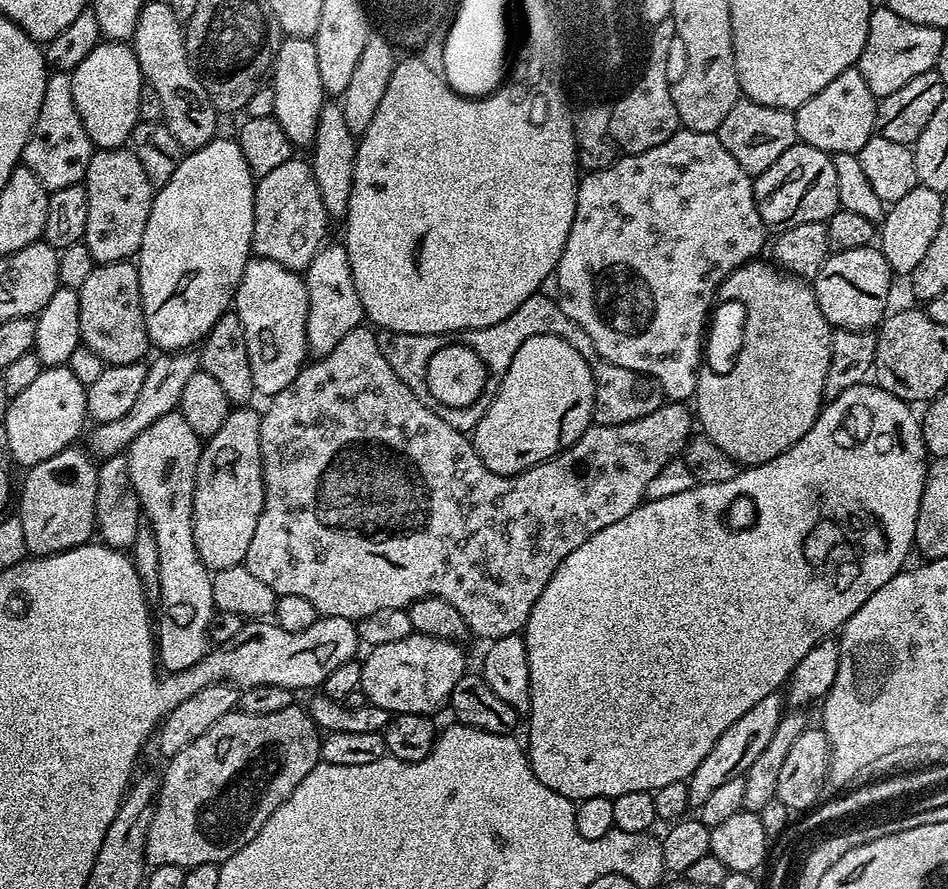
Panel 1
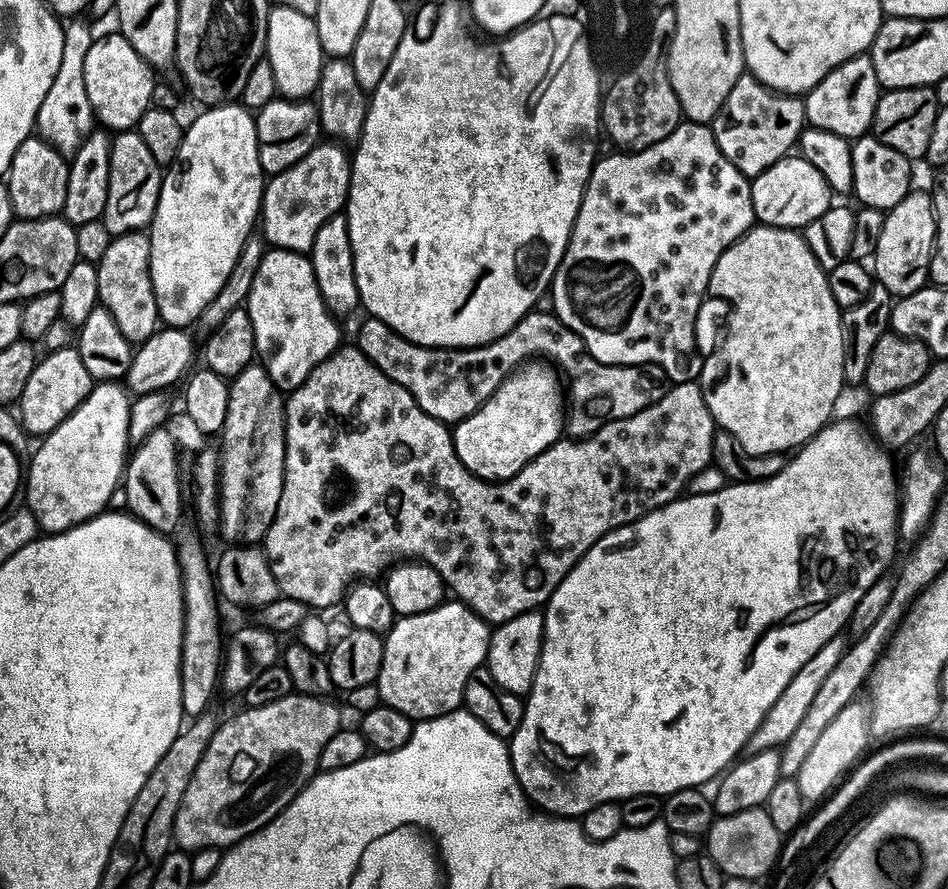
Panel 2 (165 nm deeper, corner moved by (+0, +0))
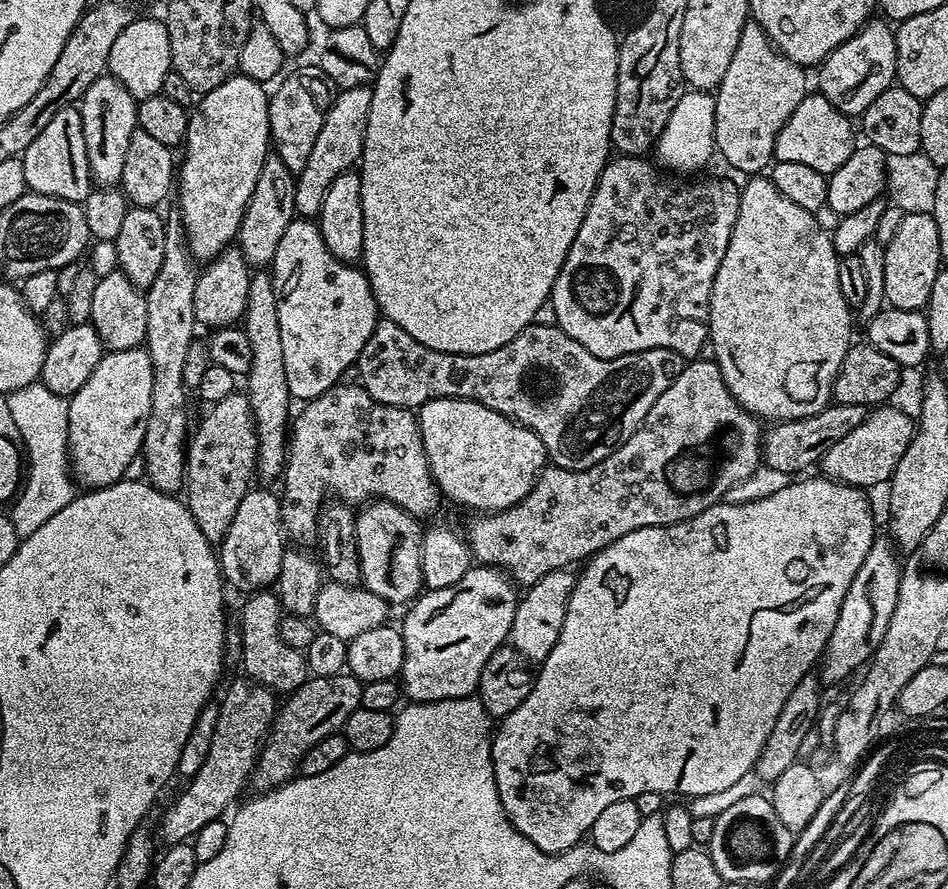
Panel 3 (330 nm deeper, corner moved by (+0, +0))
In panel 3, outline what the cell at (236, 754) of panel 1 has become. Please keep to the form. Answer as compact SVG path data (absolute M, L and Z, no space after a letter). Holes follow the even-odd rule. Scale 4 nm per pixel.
M339 674L332 677L313 675L300 689L291 693L288 700L279 705L272 731L260 749L260 757L256 760L256 771L250 781L256 790L271 790L288 783L297 775L300 760L314 746L314 742L322 742L330 734L341 731L348 715L360 707L363 683L351 674Z

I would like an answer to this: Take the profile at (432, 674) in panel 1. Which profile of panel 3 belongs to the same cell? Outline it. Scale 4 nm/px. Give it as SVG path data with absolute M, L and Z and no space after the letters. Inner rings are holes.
M473 566L454 586L429 588L411 601L402 623L404 661L398 680L403 695L417 704L472 696L480 687L482 666L508 640L518 599L515 590L501 569Z

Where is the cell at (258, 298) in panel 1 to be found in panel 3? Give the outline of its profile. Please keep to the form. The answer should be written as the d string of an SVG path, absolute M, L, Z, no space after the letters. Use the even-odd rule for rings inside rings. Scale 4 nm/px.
M297 218L286 226L270 265L270 275L278 302L286 386L293 401L307 402L341 383L340 375L355 365L378 323L376 299L359 267L334 258L326 250L320 225L312 218Z

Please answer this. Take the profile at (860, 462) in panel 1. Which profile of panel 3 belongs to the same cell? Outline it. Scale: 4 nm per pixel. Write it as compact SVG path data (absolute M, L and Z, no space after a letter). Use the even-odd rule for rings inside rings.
M823 474L811 476L793 479L782 490L778 490L778 494L770 494L770 498L758 498L758 502L746 502L745 504L721 502L702 510L702 514L677 524L650 526L642 530L634 530L630 534L622 534L622 538L610 542L610 546L603 548L583 565L583 568L585 567L584 573L581 571L576 577L576 585L570 594L570 602L566 606L566 622L562 622L562 634L558 634L558 642L554 642L554 650L550 650L550 654L539 665L540 672L538 668L530 694L526 694L526 702L522 702L522 706L518 706L518 710L503 717L495 725L492 737L494 782L498 786L498 798L506 810L510 822L518 830L518 834L530 838L530 842L534 842L534 846L538 846L538 850L543 852L570 850L591 833L598 814L602 814L602 810L606 810L606 806L623 800L635 800L638 794L646 794L646 790L665 794L677 792L680 796L716 796L719 792L730 791L747 772L751 773L755 769L758 758L762 754L762 746L766 746L766 738L770 738L770 730L774 730L774 722L778 722L778 714L782 714L782 706L786 706L786 698L790 698L790 690L794 690L794 686L798 686L798 682L802 682L805 676L817 667L818 661L823 657L824 648L828 645L828 639L834 630L834 622L838 622L838 614L842 610L842 598L846 598L846 590L850 590L850 582L854 582L854 574L858 574L858 566L862 566L866 554L870 554L872 541L878 536L876 524L872 521L872 512L868 509L868 500L864 497L867 496L865 489L842 484L838 480L830 480Z

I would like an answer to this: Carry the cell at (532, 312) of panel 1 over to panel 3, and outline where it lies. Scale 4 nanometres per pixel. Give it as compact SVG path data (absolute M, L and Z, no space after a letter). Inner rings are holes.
M381 319L366 346L362 346L354 372L360 375L358 383L368 391L370 398L386 406L418 410L426 402L438 398L478 402L538 433L547 459L555 467L575 472L586 470L602 462L602 458L622 446L626 438L638 430L642 418L650 414L650 406L654 406L660 395L676 381L676 375L684 369L685 361L674 350L665 348L627 352L624 356L603 360L590 354L586 346L574 342L574 338L567 336L560 328L551 323L540 323L529 324L513 340L506 342L506 346L498 346L498 350L467 356L430 350L430 346L422 346L422 342L410 338L402 326Z

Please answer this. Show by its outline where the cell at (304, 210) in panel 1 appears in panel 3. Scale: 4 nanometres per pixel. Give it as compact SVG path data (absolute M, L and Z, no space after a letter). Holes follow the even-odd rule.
M371 87L342 88L332 100L330 110L326 114L326 122L322 122L322 130L318 130L318 139L314 142L314 150L310 150L310 158L306 166L296 176L294 202L297 213L304 218L319 217L322 202L326 198L326 190L330 190L330 182L338 178L338 174L355 169L364 153L366 138L366 118L370 118Z

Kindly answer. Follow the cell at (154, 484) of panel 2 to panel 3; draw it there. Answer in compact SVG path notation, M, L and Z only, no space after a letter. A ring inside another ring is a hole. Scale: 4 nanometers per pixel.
M169 219L164 225L166 230L166 256L162 258L162 266L154 277L154 282L146 290L146 338L144 344L150 354L152 373L154 374L154 390L150 394L150 418L146 418L146 434L142 459L144 461L144 476L147 483L159 492L176 494L181 491L185 483L185 449L190 437L188 426L188 412L184 409L184 395L186 389L182 382L182 365L186 363L186 354L194 343L192 336L198 331L194 318L194 286L198 275L197 265L194 263L191 251L186 243L186 228L179 219Z

